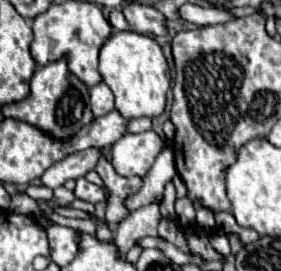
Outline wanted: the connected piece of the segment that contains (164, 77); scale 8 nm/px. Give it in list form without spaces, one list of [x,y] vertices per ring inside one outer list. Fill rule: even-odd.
[[[134,31],[112,33],[108,43],[100,49],[100,75],[116,97],[116,109],[124,119],[158,117],[166,109],[166,93],[170,89],[170,71],[160,45]]]

